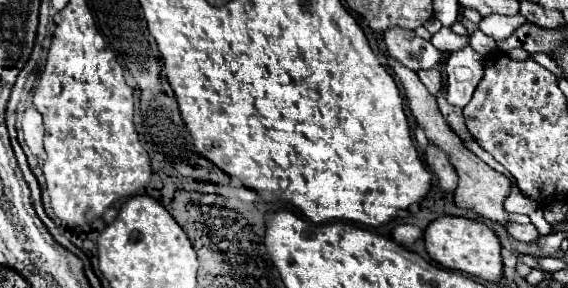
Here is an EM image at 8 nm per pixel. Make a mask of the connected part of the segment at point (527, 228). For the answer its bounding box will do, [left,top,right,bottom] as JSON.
[507,223,537,244]

